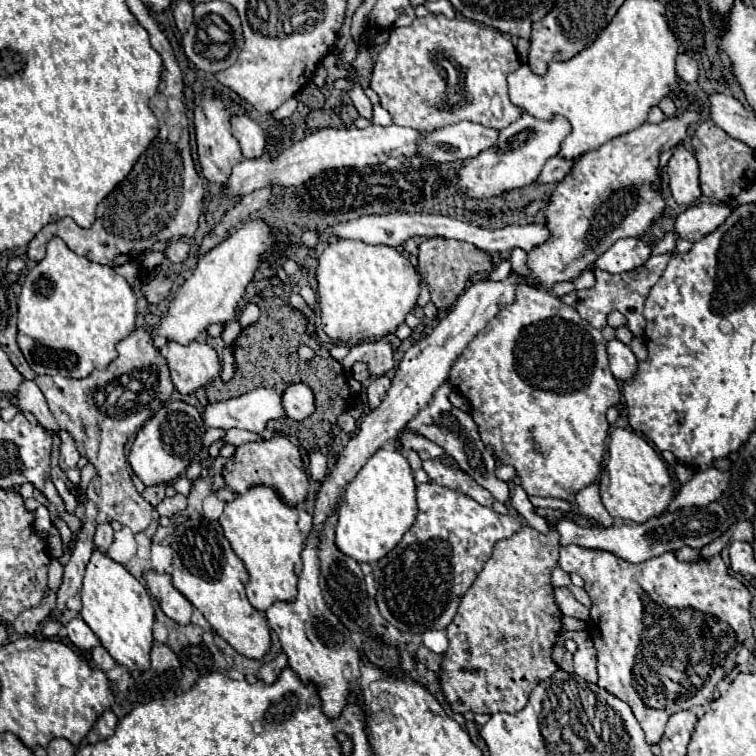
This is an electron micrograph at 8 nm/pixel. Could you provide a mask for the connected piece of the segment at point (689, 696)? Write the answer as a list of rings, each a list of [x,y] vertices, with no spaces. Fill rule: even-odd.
[[[566,545],[560,547],[560,559],[558,565],[566,571],[566,573],[576,573],[584,579],[584,591],[588,593],[588,597],[592,599],[592,607],[590,607],[590,623],[588,623],[588,633],[594,641],[594,647],[598,651],[598,687],[606,689],[608,693],[616,695],[618,699],[622,699],[624,703],[630,705],[634,717],[638,719],[642,731],[646,733],[646,743],[648,745],[656,745],[662,735],[664,735],[664,727],[670,715],[682,711],[682,709],[692,709],[696,705],[704,705],[708,701],[712,701],[712,693],[718,685],[720,679],[724,679],[732,669],[734,669],[734,659],[738,655],[738,651],[742,649],[742,643],[746,641],[748,629],[752,629],[750,623],[750,603],[752,603],[752,595],[750,591],[728,573],[728,567],[724,565],[722,557],[716,555],[712,559],[698,559],[694,563],[682,563],[674,557],[674,553],[670,555],[660,555],[642,563],[626,563],[624,559],[620,559],[618,555],[610,553],[610,551],[602,551],[602,549],[588,549],[588,547],[580,547],[580,545]]]

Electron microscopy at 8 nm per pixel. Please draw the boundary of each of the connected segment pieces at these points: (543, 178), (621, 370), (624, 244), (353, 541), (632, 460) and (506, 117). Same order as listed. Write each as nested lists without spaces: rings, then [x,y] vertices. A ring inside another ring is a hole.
[[[552,157],[552,159],[544,165],[544,169],[542,169],[542,173],[538,175],[536,183],[538,183],[538,185],[558,183],[558,181],[562,181],[562,179],[566,177],[566,171],[570,171],[572,165],[574,165],[574,161],[560,159],[560,157]]]
[[[612,339],[612,341],[608,341],[606,351],[608,351],[608,357],[610,357],[610,371],[612,371],[612,375],[618,381],[630,379],[634,375],[634,371],[636,371],[636,365],[638,365],[638,359],[630,351],[630,347],[624,345],[618,339]]]
[[[618,239],[594,267],[606,273],[624,273],[640,267],[650,259],[650,245],[644,239]]]
[[[378,449],[366,465],[358,471],[358,475],[348,483],[342,505],[338,507],[338,525],[336,525],[336,545],[344,555],[354,557],[358,563],[372,563],[382,559],[388,551],[392,551],[404,537],[404,533],[416,523],[418,503],[416,503],[416,481],[410,469],[410,463],[404,453],[396,449]]]
[[[614,429],[610,433],[610,459],[604,471],[606,483],[600,481],[600,497],[602,505],[608,509],[608,513],[618,521],[634,521],[644,523],[650,517],[662,515],[666,509],[666,503],[670,503],[674,495],[672,477],[666,467],[666,463],[660,459],[656,449],[630,429]]]
[[[426,15],[424,19],[414,19],[414,23],[408,27],[398,27],[392,31],[388,43],[376,57],[370,87],[376,91],[380,105],[392,115],[392,121],[396,125],[412,127],[420,133],[430,133],[438,127],[466,119],[500,131],[522,115],[522,111],[510,103],[506,87],[506,75],[518,67],[520,61],[516,49],[512,41],[500,31],[462,17],[442,19],[442,15]]]

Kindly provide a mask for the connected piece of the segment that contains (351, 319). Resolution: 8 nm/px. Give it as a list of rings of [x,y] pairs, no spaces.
[[[338,239],[322,251],[318,259],[316,279],[318,279],[318,303],[322,311],[320,313],[322,329],[330,339],[342,343],[384,339],[386,335],[394,333],[398,325],[404,323],[404,317],[414,309],[420,291],[418,287],[420,279],[414,267],[394,247],[366,245],[362,241],[348,241],[348,239]]]

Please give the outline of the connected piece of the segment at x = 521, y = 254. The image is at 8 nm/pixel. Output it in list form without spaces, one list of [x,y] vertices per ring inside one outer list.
[[[512,249],[510,261],[512,261],[512,271],[518,271],[518,275],[526,275],[526,251]]]

